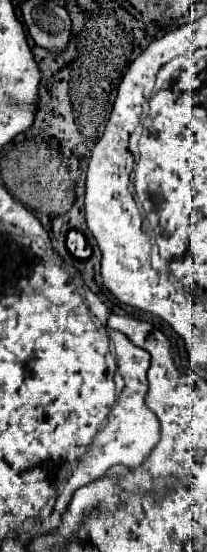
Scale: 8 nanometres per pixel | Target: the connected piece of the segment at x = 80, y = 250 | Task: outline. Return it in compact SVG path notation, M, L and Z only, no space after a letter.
M69 231L67 233L67 249L77 259L89 259L91 257L91 245L87 243L87 239L81 231Z

